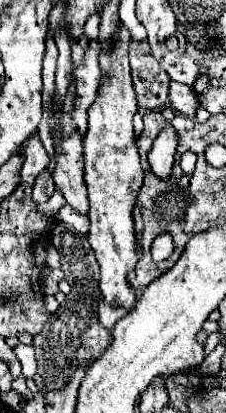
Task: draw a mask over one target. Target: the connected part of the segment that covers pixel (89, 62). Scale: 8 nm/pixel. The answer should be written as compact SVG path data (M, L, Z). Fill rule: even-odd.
M90 41L88 45L90 45L90 51L84 55L84 65L74 69L76 97L74 97L74 107L72 107L72 121L74 121L74 129L76 129L76 133L80 133L80 137L84 137L84 133L88 129L86 111L88 111L90 103L94 103L94 97L98 91L98 77L100 77L100 69L98 69L100 45L96 41Z

